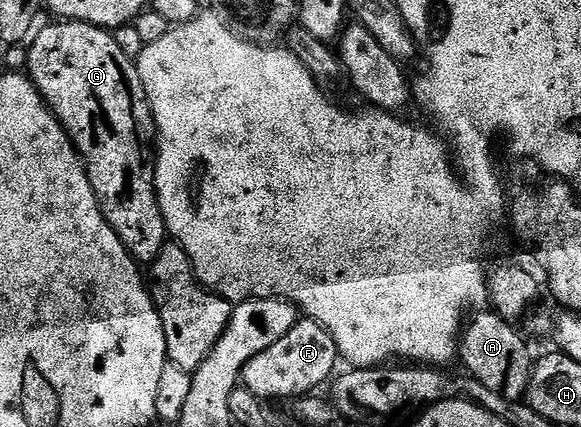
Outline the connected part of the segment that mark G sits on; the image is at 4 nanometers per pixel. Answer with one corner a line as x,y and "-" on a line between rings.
56,20
51,24
55,25
47,25
34,34
30,42
31,50
27,53
26,72
43,96
44,103
63,124
63,130
82,157
103,218
109,223
109,227
113,227
136,262
150,263
163,250
163,246
168,244
169,234
167,225
163,222
159,197
155,194
153,146
156,144
157,134
155,120
141,83
139,66
133,63
132,58
131,61
127,58
127,53
119,46
119,41
115,38
118,36
114,32
80,21

